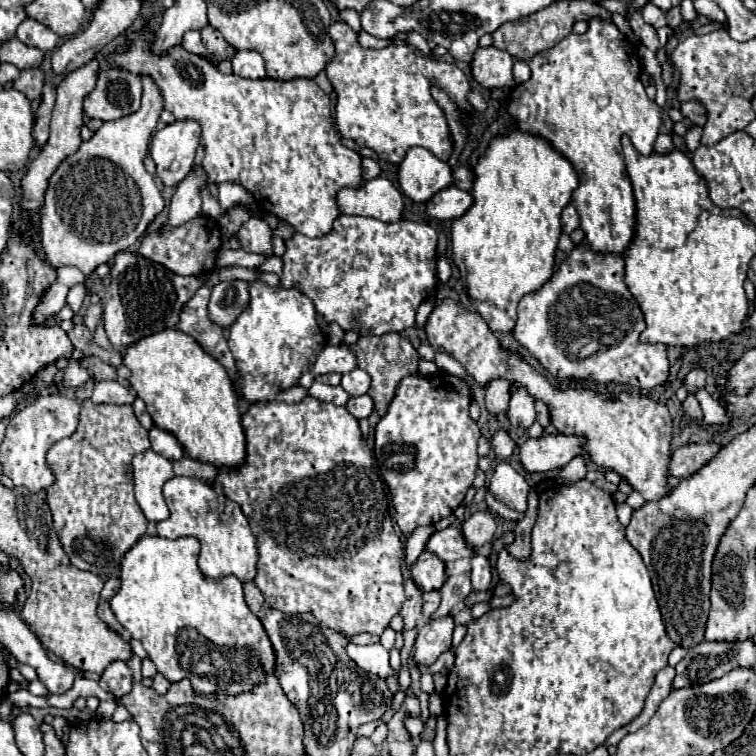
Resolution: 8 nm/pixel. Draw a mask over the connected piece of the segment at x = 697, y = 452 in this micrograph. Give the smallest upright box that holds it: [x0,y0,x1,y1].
[668,441,720,477]

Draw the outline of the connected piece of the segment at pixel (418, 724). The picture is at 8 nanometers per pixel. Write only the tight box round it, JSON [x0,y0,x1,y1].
[404,715,424,737]

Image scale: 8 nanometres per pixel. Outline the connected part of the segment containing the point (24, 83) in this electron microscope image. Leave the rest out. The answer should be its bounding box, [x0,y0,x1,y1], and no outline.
[12,67,44,101]

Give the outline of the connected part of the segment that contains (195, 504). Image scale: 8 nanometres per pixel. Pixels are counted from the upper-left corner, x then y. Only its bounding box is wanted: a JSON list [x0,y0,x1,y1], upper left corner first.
[156,477,256,581]

